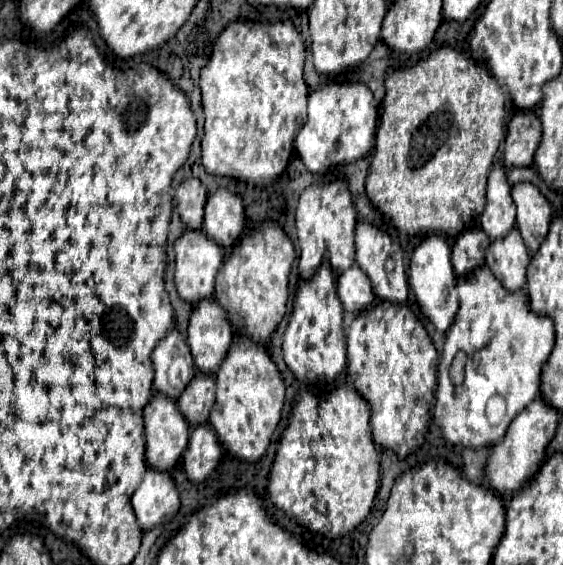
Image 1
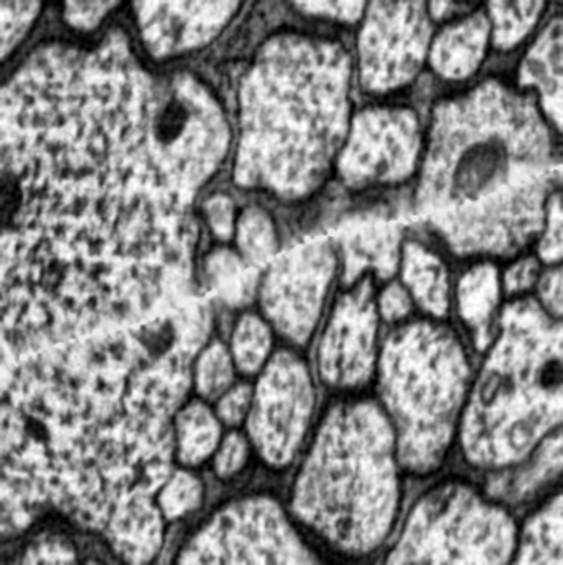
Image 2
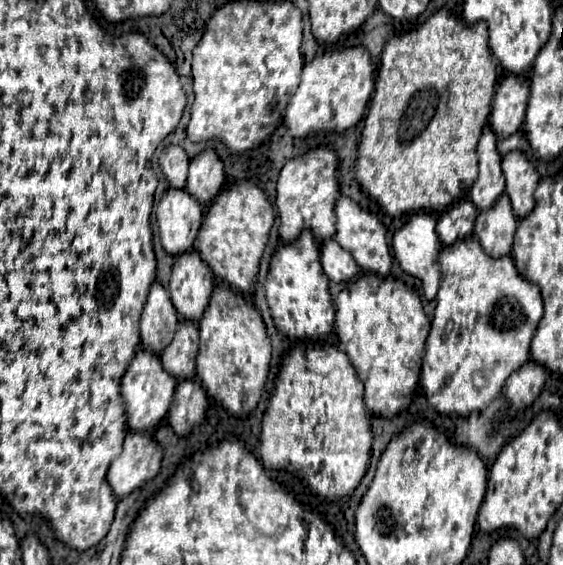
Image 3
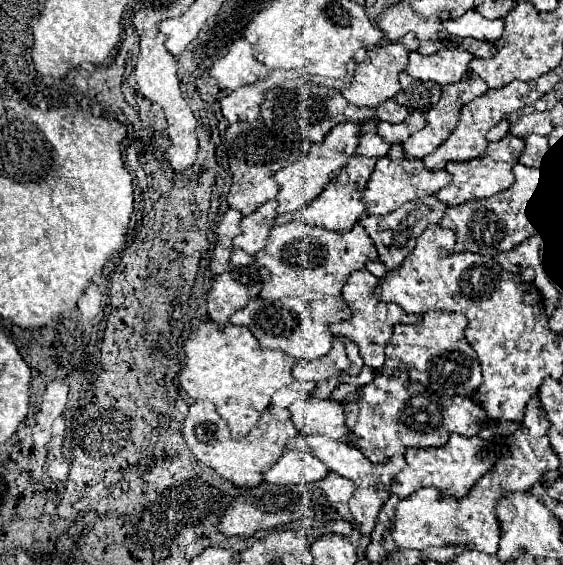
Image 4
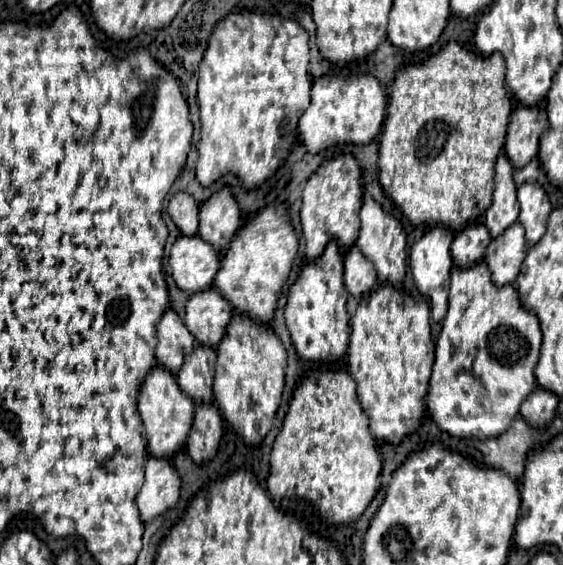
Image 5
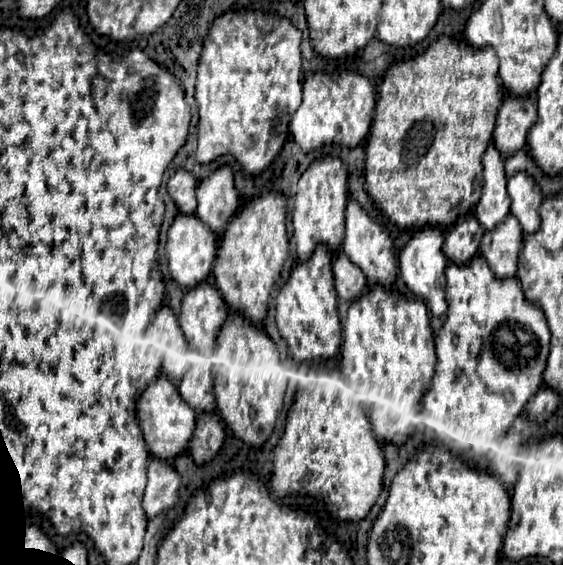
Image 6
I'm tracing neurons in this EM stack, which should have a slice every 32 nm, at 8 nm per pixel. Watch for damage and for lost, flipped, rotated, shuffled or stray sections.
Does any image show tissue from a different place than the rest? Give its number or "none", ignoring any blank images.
4

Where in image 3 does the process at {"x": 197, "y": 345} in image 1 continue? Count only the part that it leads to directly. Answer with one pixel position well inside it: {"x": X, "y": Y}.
{"x": 191, "y": 280}

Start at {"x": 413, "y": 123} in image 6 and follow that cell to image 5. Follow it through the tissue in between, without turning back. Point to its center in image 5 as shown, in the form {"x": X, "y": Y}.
{"x": 446, "y": 119}

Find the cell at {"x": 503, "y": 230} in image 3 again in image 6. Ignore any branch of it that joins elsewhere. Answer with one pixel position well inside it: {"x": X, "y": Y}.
{"x": 500, "y": 246}

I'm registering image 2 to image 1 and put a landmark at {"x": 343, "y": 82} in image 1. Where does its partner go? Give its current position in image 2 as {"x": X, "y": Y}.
{"x": 388, "y": 106}

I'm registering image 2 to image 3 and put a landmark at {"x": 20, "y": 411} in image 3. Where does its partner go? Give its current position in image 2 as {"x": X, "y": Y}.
{"x": 68, "y": 434}

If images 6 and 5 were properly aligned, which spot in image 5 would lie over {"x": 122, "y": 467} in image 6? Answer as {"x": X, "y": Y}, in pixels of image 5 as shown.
{"x": 118, "y": 463}

